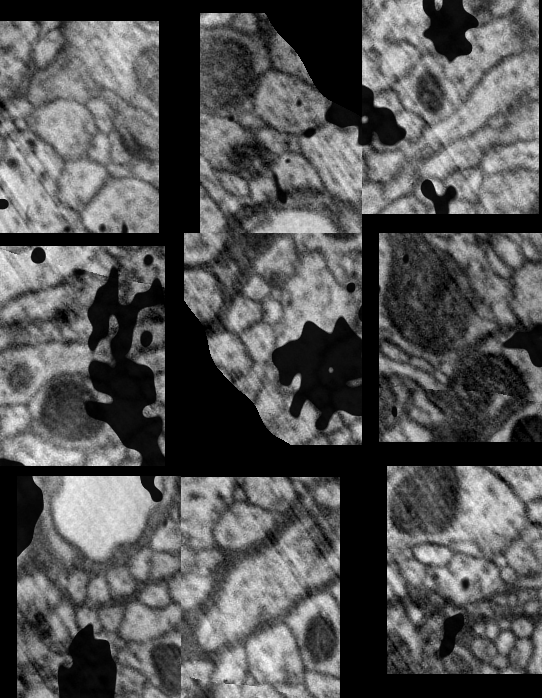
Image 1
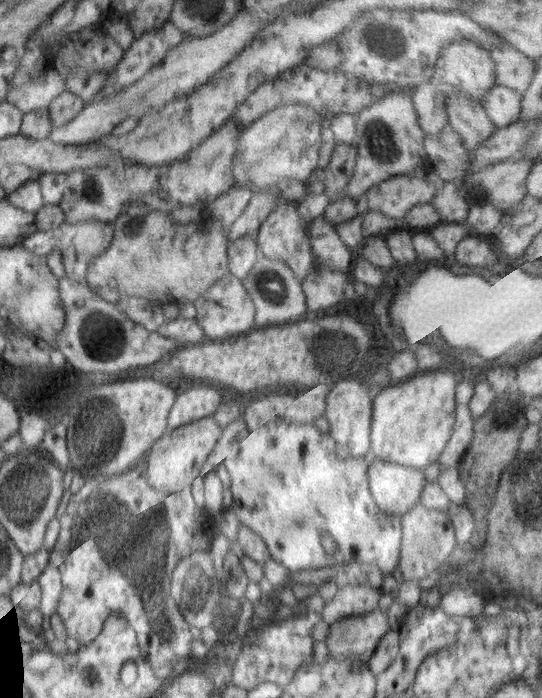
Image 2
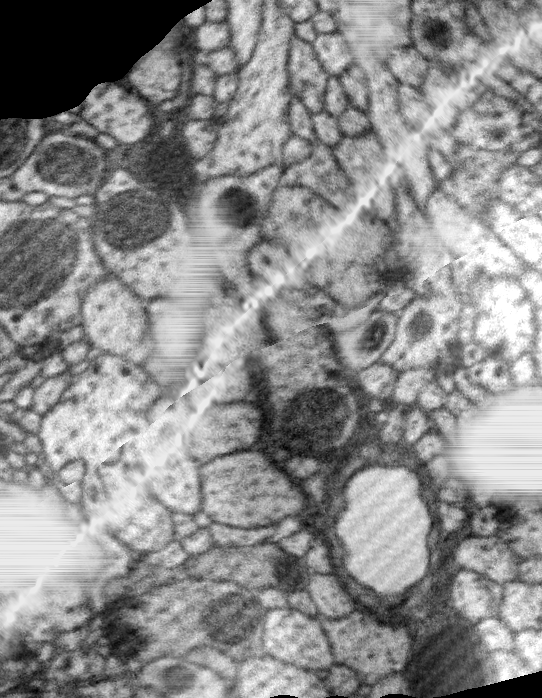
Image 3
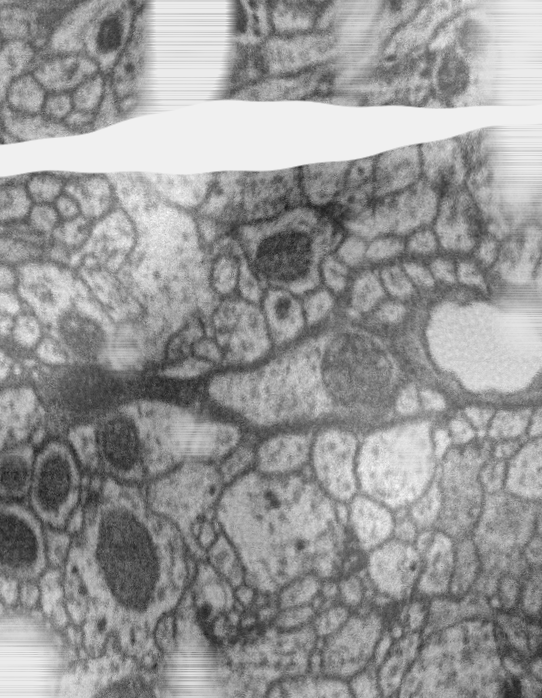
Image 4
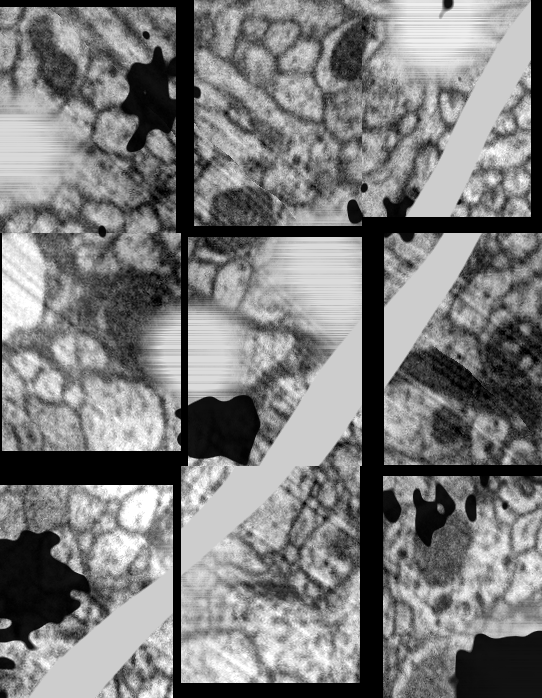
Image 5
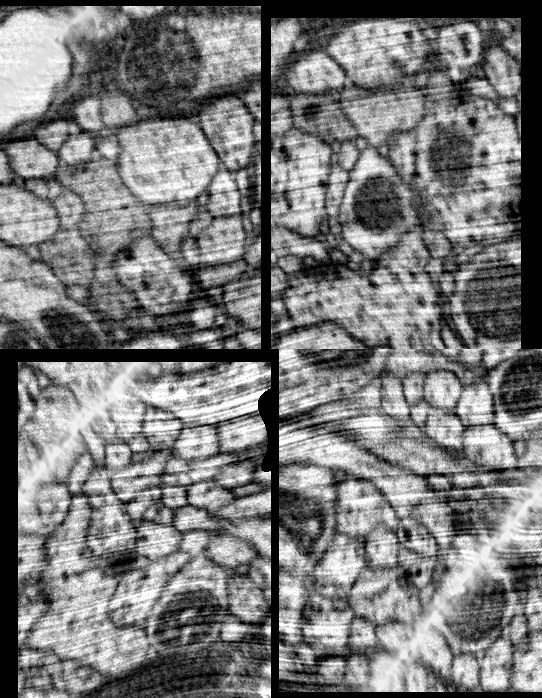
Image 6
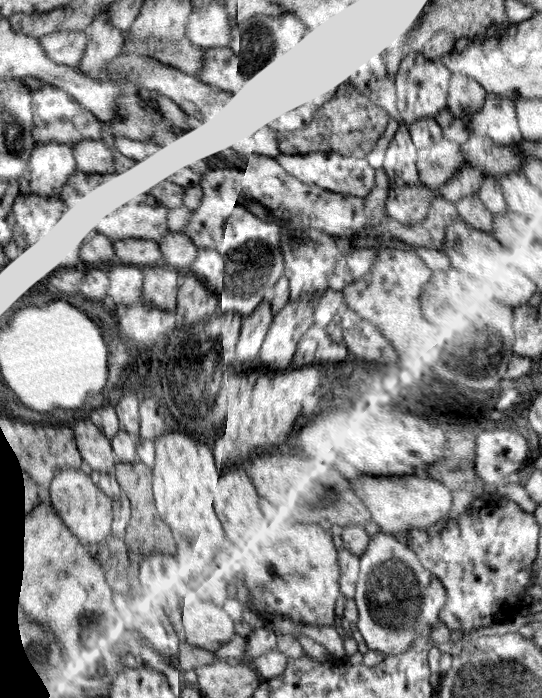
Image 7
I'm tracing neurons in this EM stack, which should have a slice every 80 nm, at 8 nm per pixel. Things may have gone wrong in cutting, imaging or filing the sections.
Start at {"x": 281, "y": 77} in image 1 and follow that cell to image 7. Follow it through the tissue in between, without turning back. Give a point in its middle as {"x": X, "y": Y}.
{"x": 89, "y": 513}

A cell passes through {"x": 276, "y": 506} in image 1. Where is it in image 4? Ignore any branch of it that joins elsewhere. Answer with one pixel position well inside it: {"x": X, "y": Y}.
{"x": 334, "y": 455}

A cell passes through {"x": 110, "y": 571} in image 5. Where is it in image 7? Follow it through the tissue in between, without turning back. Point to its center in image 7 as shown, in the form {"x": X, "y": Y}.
{"x": 208, "y": 626}

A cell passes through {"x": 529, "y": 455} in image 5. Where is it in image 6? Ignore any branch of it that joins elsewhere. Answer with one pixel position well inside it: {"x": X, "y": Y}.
{"x": 503, "y": 73}

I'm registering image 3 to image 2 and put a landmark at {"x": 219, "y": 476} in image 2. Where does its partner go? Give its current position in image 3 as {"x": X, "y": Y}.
{"x": 89, "y": 355}

